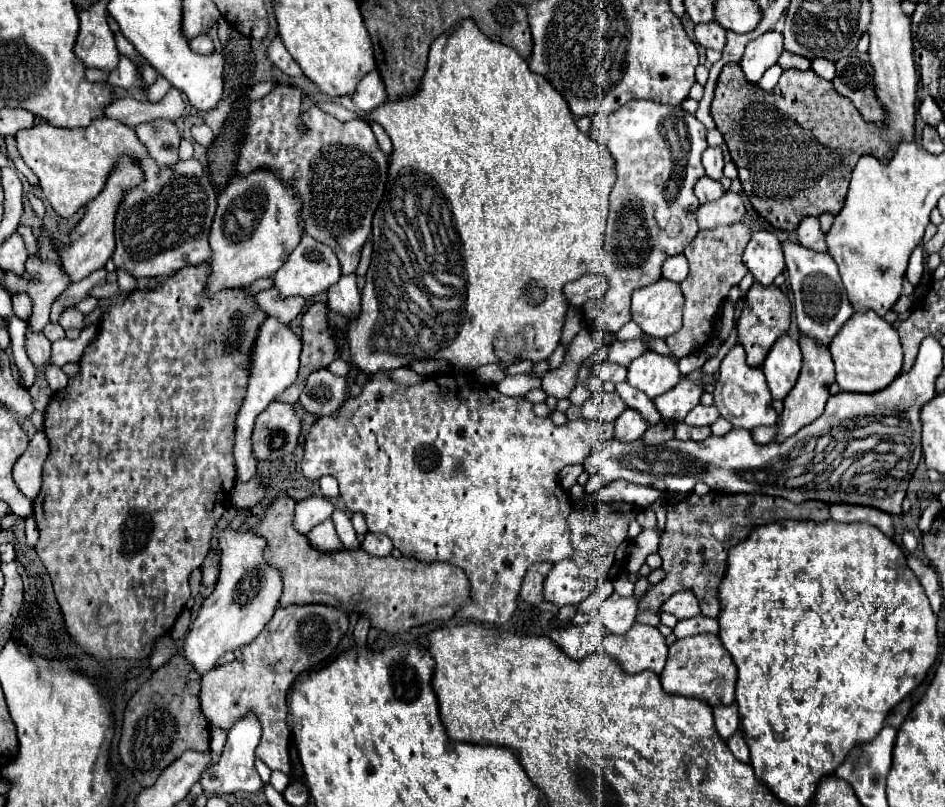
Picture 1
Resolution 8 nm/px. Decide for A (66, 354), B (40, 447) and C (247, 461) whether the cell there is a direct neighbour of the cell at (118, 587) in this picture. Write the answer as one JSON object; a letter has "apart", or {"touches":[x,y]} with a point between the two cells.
{"A":{"touches":[89,342]},"B":{"touches":[43,464]},"C":{"touches":[243,399]}}

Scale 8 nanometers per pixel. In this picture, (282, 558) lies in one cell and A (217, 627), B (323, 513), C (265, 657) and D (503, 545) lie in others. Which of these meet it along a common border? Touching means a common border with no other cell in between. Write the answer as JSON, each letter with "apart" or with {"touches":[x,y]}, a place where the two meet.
{"A":{"touches":[270,563]},"B":{"touches":[292,522]},"C":{"touches":[316,603]},"D":{"touches":[450,564]}}

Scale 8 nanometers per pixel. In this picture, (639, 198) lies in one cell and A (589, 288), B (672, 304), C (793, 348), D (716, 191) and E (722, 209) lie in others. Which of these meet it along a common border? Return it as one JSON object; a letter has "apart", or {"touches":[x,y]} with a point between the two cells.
{"A":{"touches":[606,291]},"B":{"touches":[634,291]},"C":"apart","D":{"touches":[694,191]},"E":{"touches":[696,219]}}

